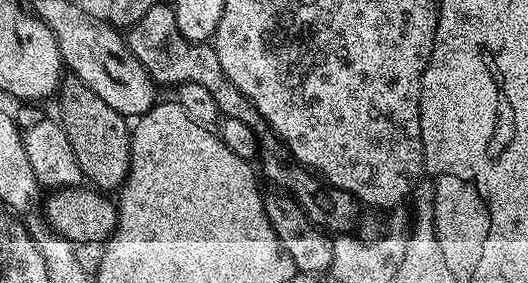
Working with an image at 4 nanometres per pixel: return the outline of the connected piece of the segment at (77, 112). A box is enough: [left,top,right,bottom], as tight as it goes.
[57,75,131,194]

